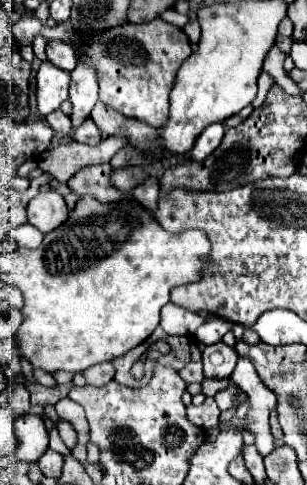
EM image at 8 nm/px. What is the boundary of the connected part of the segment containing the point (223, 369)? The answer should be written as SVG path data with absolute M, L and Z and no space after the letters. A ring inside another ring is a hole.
M223 342L205 346L203 364L205 364L205 370L209 372L209 374L205 374L207 378L229 378L237 364L237 352L235 352L235 348L227 346Z

